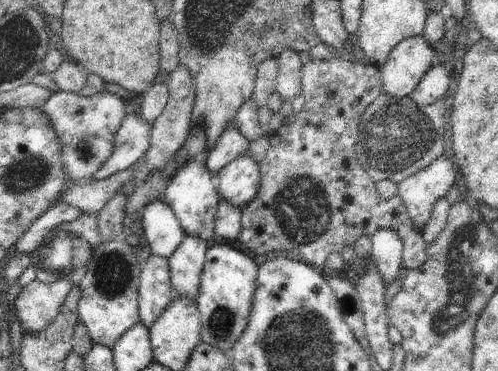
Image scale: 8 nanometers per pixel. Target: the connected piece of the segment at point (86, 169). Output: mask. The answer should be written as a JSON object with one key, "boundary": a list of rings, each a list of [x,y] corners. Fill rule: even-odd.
{"boundary":[[[107,90],[92,96],[59,91],[54,93],[40,110],[50,117],[62,143],[62,166],[69,185],[75,184],[77,180],[90,178],[110,158],[115,134],[127,115],[123,98]]]}

